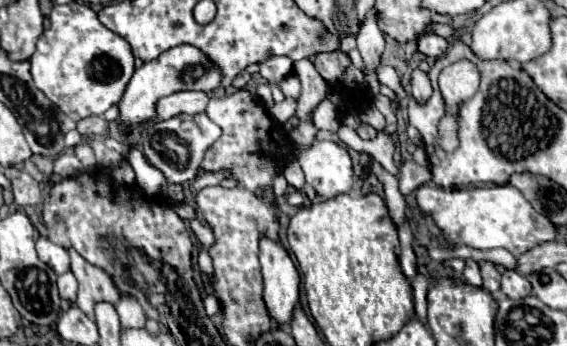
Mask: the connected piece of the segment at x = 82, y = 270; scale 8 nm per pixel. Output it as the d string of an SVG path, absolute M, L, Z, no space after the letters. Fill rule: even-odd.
M67 248L69 256L71 256L71 272L75 274L77 282L79 282L79 292L77 292L77 306L89 316L93 318L93 304L107 300L107 302L117 302L119 298L115 298L115 282L111 278L111 274L107 274L105 270L99 270L97 266L91 266L77 250Z

